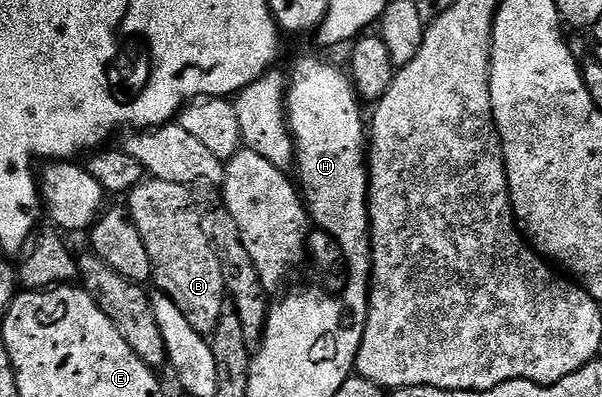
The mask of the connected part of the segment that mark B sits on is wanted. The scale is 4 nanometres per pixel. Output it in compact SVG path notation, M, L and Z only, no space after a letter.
M143 178L128 193L128 217L136 225L144 249L148 249L153 286L176 303L193 329L209 337L214 334L222 312L227 310L228 296L220 257L216 257L216 249L204 237L202 211L194 204L190 191L185 183Z

